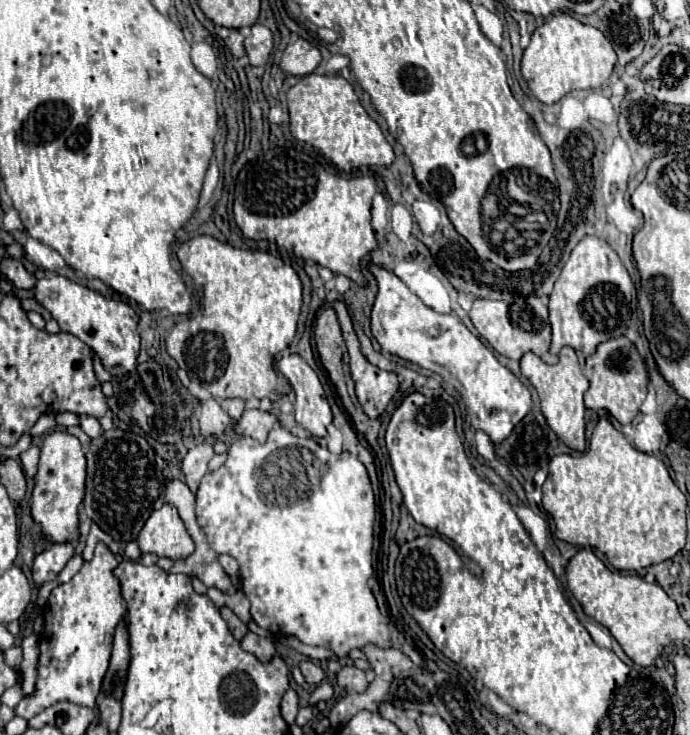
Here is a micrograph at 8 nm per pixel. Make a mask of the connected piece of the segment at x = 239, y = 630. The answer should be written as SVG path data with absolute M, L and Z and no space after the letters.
M227 607L221 609L221 617L227 621L227 625L229 625L233 637L241 641L241 639L245 637L245 633L247 633L247 625L245 625L245 623L243 623L231 609L227 609Z

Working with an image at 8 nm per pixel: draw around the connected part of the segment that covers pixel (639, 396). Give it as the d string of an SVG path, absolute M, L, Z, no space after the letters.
M615 337L597 347L593 353L593 375L591 375L591 387L585 393L585 407L599 411L609 411L621 425L629 425L633 417L639 413L641 403L647 395L647 365L645 359L639 355L637 347L627 337Z

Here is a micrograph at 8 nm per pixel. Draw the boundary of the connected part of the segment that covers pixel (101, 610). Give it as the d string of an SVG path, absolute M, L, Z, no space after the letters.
M99 543L89 563L83 563L81 571L69 581L51 591L45 607L45 625L39 637L39 667L35 691L25 695L15 713L23 719L31 719L43 709L59 701L71 701L85 707L95 707L95 699L101 689L103 675L111 657L111 637L115 625L125 615L125 601L121 595L119 579L115 577L117 559Z

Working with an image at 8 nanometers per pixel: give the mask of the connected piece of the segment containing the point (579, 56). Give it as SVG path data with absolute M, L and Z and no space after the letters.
M555 13L535 29L531 43L523 53L520 69L529 91L541 103L551 105L569 91L601 87L611 77L615 61L615 51L599 29L583 25L569 13Z

